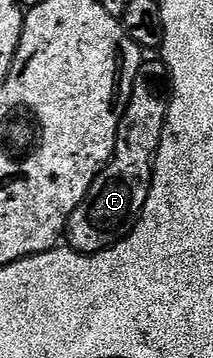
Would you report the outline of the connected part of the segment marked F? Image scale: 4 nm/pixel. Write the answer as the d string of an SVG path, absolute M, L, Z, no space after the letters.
M160 61L141 62L130 101L118 125L112 159L104 166L102 173L98 173L94 185L90 185L86 197L68 218L66 243L73 251L93 255L119 243L132 232L132 226L146 205L146 197L150 197L152 170L156 167L158 145L162 141L162 129L166 125L169 98L168 68Z

